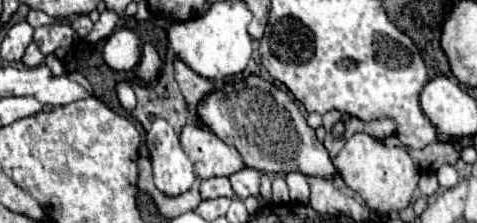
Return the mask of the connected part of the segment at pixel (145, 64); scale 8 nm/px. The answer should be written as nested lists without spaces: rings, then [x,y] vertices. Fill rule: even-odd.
[[[153,44],[143,46],[143,58],[141,58],[137,70],[139,70],[139,78],[143,78],[143,80],[151,80],[159,74],[161,58],[159,58],[157,50],[153,48]]]

